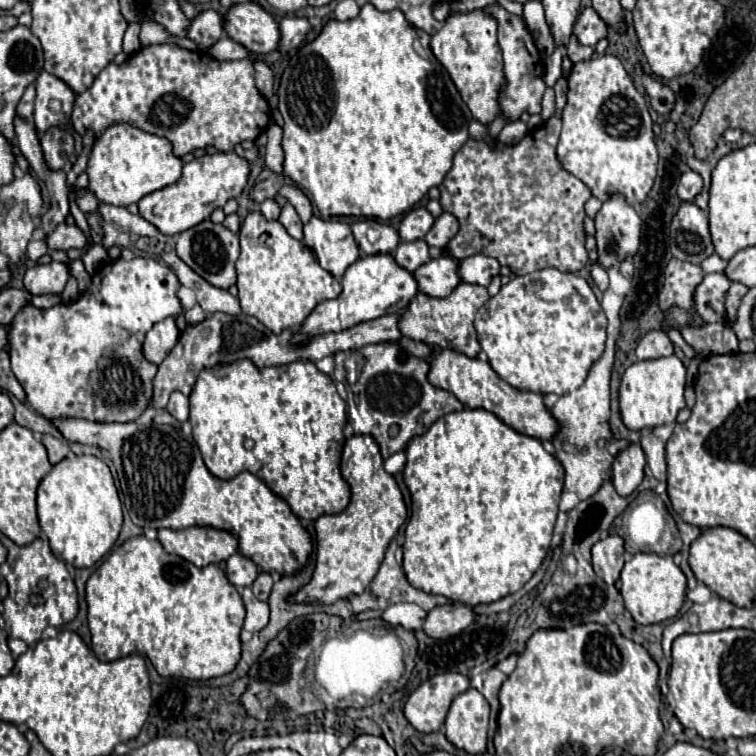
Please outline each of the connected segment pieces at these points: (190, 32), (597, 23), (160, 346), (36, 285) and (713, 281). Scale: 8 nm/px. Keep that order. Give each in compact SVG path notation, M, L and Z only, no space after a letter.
M205 10L199 16L195 16L187 28L187 38L193 40L201 50L207 50L211 44L215 44L225 30L221 28L221 14L215 10Z
M585 8L575 24L575 36L585 46L595 46L601 38L607 36L607 24L601 20L601 16L593 8Z
M165 318L165 320L157 322L147 332L145 342L143 342L145 358L153 364L161 364L167 358L167 354L175 348L179 336L181 336L181 332L175 324L175 318Z
M51 262L35 266L25 274L25 290L37 294L61 294L69 278L69 266L65 262Z
M705 274L701 284L693 292L693 308L699 318L709 322L725 320L725 292L729 290L731 280L725 274Z

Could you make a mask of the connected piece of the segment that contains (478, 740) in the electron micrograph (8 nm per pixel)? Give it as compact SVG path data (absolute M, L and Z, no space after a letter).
M469 688L453 698L445 718L445 736L457 748L481 754L487 746L487 722L489 702L479 690Z

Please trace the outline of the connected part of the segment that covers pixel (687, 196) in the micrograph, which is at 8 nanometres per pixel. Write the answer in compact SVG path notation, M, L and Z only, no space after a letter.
M687 170L687 172L683 172L681 174L681 178L679 178L679 184L677 184L677 196L681 198L681 200L693 200L699 192L701 192L701 188L703 188L703 180L701 180L701 176L697 174L697 172L693 172L693 170Z

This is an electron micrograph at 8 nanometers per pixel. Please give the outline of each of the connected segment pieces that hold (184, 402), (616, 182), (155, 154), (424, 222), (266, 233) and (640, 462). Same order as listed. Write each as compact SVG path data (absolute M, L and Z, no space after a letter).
M173 392L167 404L167 412L175 416L179 422L185 422L189 418L189 398L181 392Z
M593 56L573 64L561 120L561 164L583 180L599 200L605 200L605 196L611 196L613 192L621 192L629 204L641 204L653 186L659 154L647 102L615 56Z
M121 122L109 126L95 140L85 172L89 176L89 190L99 202L113 206L129 206L139 202L145 194L175 184L181 178L181 170L183 160L173 154L173 146L167 138Z
M413 208L399 222L399 236L401 236L401 240L403 242L421 240L425 236L425 232L429 232L429 228L433 226L433 220L435 218L429 214L429 210Z
M249 212L241 224L241 254L235 266L243 312L255 316L273 334L299 328L319 302L341 294L341 282L319 266L313 252L291 238L279 220L267 220L261 212Z
M629 444L613 460L611 482L619 496L629 496L643 480L645 454L639 444Z

